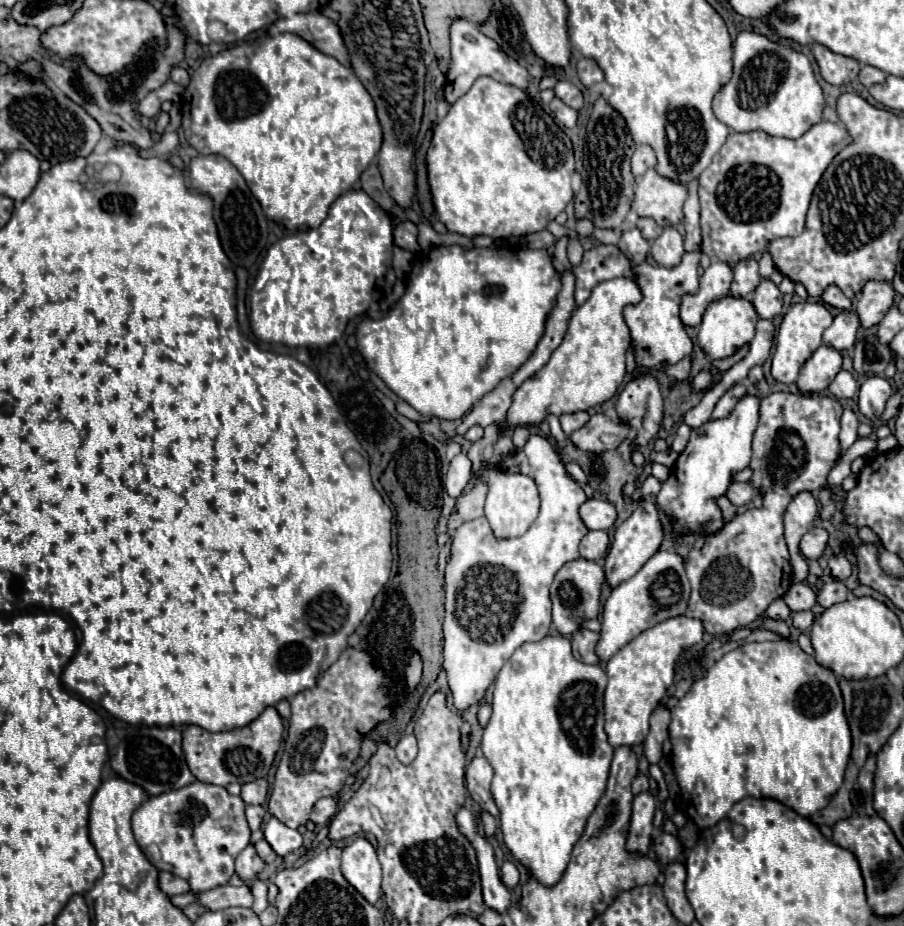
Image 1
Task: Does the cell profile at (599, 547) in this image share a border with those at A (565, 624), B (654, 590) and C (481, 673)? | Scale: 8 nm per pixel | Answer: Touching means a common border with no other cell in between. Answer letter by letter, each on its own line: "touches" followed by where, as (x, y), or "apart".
A: touches (589, 559)
B: apart
C: touches (579, 544)

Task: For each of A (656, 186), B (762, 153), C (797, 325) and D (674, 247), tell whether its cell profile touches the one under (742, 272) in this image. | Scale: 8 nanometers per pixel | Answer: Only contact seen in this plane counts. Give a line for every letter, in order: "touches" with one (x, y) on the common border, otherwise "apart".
A: apart
B: touches (743, 259)
C: apart
D: apart

